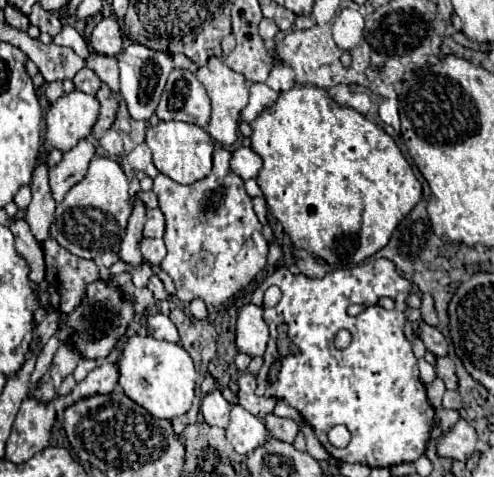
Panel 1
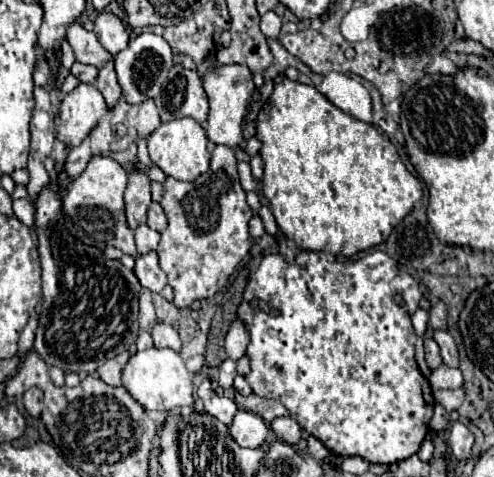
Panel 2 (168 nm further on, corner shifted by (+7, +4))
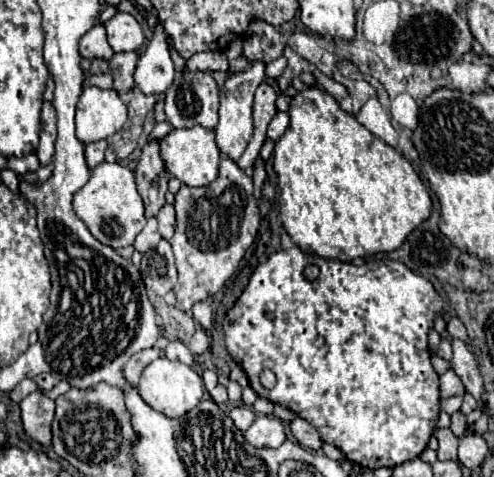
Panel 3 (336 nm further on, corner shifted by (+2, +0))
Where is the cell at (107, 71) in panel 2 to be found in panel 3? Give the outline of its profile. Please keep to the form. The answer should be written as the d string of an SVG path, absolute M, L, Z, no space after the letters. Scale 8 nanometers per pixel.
M120 52L114 54L114 58L110 60L110 74L114 80L114 90L124 96L126 92L130 92L130 88L134 88L134 68L136 68L136 60L138 54L136 52Z

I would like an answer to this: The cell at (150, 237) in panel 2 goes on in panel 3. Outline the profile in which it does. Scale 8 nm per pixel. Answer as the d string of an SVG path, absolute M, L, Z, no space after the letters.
M150 218L148 224L144 226L144 230L138 234L138 238L136 238L136 242L134 242L134 248L144 254L144 252L152 250L154 246L158 246L160 240L162 240L162 236L160 236L160 232L158 232L156 218Z

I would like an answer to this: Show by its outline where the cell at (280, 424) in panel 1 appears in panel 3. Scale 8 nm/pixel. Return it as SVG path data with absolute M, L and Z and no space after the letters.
M294 418L290 422L290 432L292 432L292 438L304 446L304 448L312 448L312 450L318 450L322 446L322 440L318 436L318 432L314 430L314 426L310 426L306 420L302 418Z

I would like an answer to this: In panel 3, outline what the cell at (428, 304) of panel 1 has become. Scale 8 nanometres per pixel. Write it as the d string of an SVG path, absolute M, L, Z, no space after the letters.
M454 316L454 318L448 318L448 322L446 322L446 330L448 330L448 334L450 334L452 338L460 338L460 340L468 342L466 328L464 328L464 324L462 324L456 316Z

